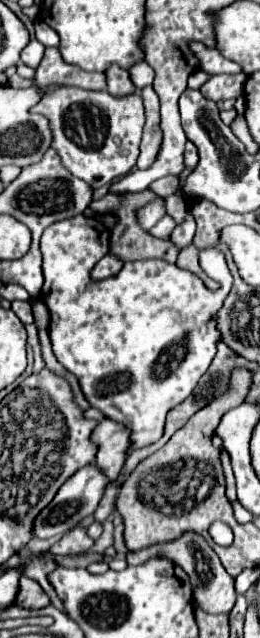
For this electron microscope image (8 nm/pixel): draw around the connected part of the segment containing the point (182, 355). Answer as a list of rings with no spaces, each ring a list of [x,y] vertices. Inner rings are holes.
[[[76,215],[72,219],[58,221],[58,223],[50,225],[42,235],[40,249],[42,249],[42,255],[44,255],[44,265],[42,265],[44,267],[44,287],[42,287],[40,297],[42,297],[42,301],[46,303],[46,307],[50,311],[50,341],[52,341],[52,349],[54,349],[56,359],[70,373],[74,373],[78,377],[80,387],[82,387],[82,391],[84,391],[84,395],[86,395],[86,399],[90,401],[92,407],[100,409],[106,417],[124,423],[132,431],[132,449],[154,443],[156,439],[162,437],[166,413],[170,409],[174,409],[178,403],[182,403],[194,391],[200,377],[206,373],[206,369],[210,367],[210,363],[212,363],[212,359],[216,355],[216,343],[220,341],[216,319],[218,319],[218,309],[222,307],[222,301],[228,297],[228,293],[232,288],[232,275],[230,275],[230,279],[226,279],[226,289],[210,291],[202,283],[202,279],[198,275],[194,275],[192,271],[180,269],[178,265],[172,265],[172,263],[162,261],[162,259],[146,259],[146,261],[130,261],[130,263],[124,265],[124,269],[118,275],[102,279],[102,281],[94,281],[90,277],[90,269],[96,265],[96,261],[100,261],[108,253],[108,227],[102,221],[98,221],[96,217],[84,217],[84,215]]]

